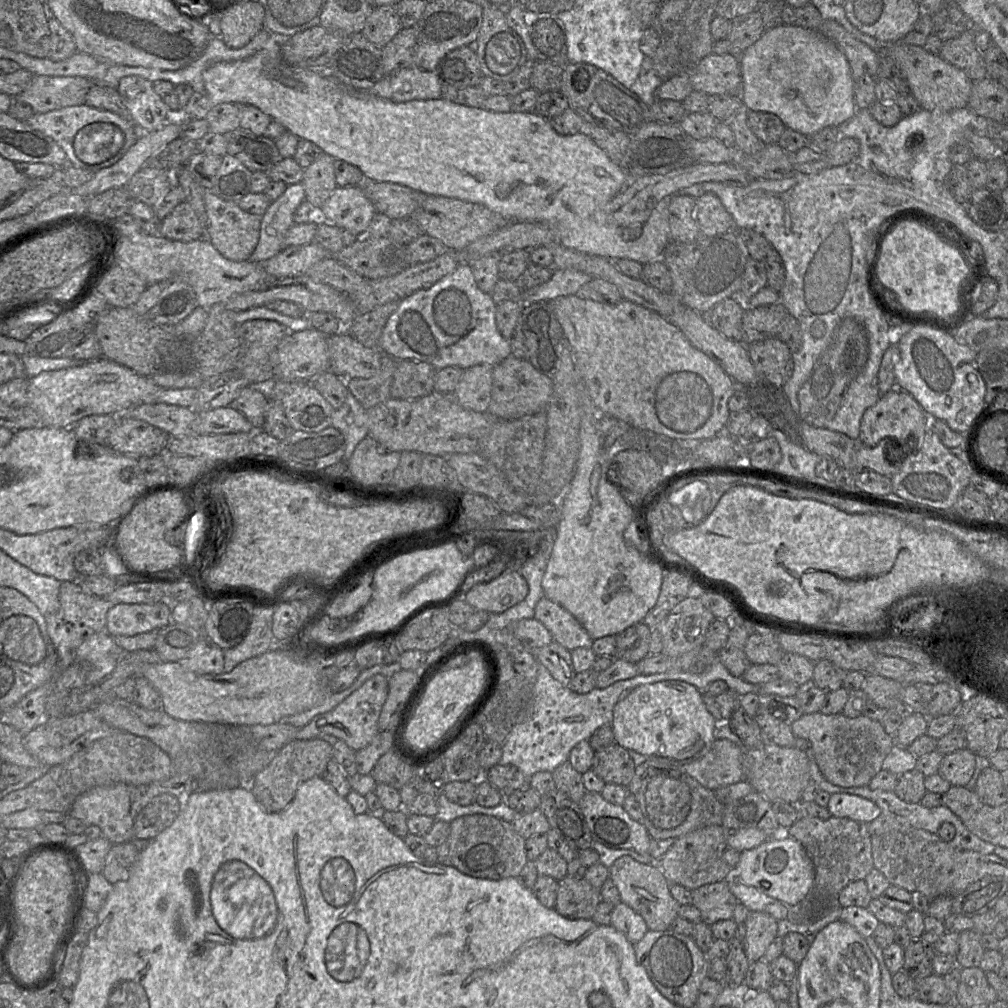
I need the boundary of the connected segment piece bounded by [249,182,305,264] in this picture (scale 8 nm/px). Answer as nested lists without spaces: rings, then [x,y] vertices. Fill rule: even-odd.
[[[303,184],[287,185],[283,194],[271,202],[261,216],[259,241],[249,258],[250,262],[260,264],[282,251],[285,236],[294,225],[293,213],[305,201]]]

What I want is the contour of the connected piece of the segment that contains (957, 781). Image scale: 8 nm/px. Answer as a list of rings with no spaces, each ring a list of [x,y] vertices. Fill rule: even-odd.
[[[968,748],[943,755],[938,773],[953,786],[966,787],[977,769],[982,769],[981,760]]]

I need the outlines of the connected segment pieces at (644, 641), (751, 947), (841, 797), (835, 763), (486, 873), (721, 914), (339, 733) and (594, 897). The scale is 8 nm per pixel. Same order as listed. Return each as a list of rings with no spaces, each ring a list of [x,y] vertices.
[[[638,622],[616,635],[616,658],[638,663],[649,654],[652,629]]]
[[[750,911],[746,925],[746,956],[750,963],[764,955],[778,934],[778,920],[765,912]]]
[[[834,793],[826,806],[832,816],[848,818],[869,824],[881,815],[881,809],[871,800],[861,796]]]
[[[804,713],[790,725],[794,735],[808,741],[822,775],[838,787],[868,786],[895,745],[894,736],[886,732],[882,721],[863,714],[847,717],[843,713]]]
[[[484,814],[465,815],[450,822],[447,840],[437,847],[438,863],[475,878],[518,877],[528,862],[525,842],[526,839],[517,833],[511,822]]]
[[[728,881],[703,885],[692,891],[692,904],[700,911],[702,921],[713,925],[720,920],[733,918],[736,904]]]
[[[375,675],[362,687],[352,693],[333,710],[316,716],[311,722],[300,728],[294,740],[308,740],[331,735],[344,741],[355,752],[367,747],[379,733],[378,721],[388,696],[388,678]]]
[[[567,875],[558,881],[557,899],[554,909],[570,920],[589,920],[601,902],[599,891],[584,878],[575,879]]]

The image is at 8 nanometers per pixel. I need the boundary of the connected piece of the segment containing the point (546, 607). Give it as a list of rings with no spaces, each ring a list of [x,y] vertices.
[[[544,596],[536,604],[534,618],[550,631],[553,641],[569,651],[592,647],[594,640],[580,622],[568,610],[547,597]]]

